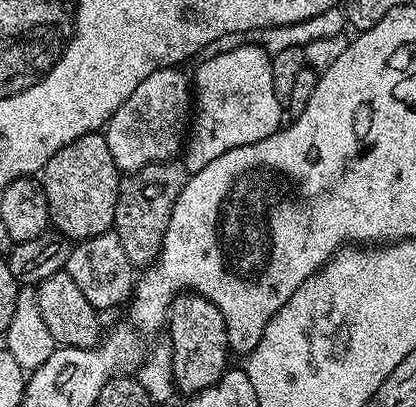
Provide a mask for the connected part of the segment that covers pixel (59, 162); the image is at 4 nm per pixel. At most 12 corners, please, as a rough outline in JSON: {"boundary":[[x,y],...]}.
{"boundary":[[103,133],[42,171],[49,223],[70,240],[116,224],[122,172]]}

